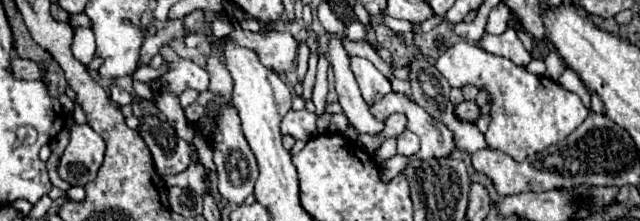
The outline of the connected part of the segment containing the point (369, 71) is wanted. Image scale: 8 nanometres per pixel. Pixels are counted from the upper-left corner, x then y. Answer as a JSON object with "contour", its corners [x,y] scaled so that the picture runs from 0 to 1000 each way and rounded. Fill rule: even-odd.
{"contour":[[[547,253],[547,299],[550,299],[550,326],[556,344],[556,371],[566,407],[566,434],[569,434],[572,471],[591,462],[600,425],[606,425],[613,407],[606,353],[600,335],[594,335],[578,271]]]}

